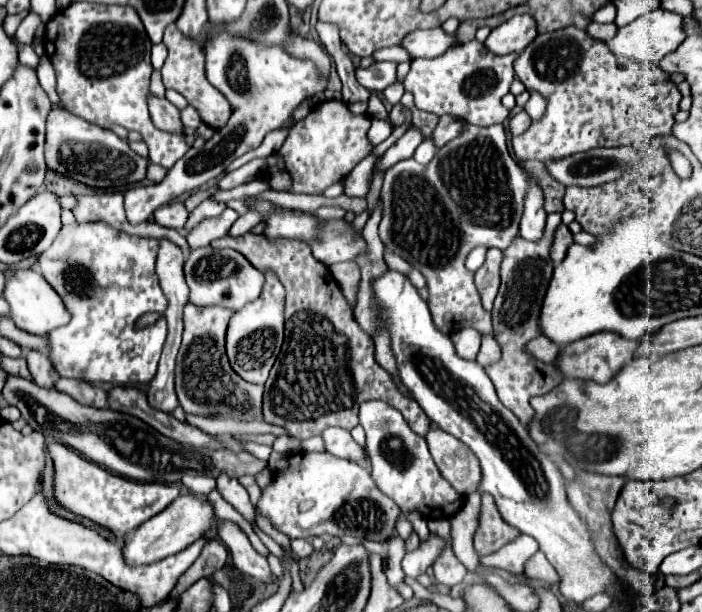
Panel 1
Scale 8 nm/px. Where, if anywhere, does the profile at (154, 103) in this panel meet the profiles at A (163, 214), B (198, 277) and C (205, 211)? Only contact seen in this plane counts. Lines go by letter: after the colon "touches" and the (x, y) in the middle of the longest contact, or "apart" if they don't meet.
A: apart
B: apart
C: apart

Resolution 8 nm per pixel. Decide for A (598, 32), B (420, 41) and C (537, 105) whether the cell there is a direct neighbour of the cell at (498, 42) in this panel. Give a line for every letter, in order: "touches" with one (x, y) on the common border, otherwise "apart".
A: apart
B: apart
C: apart

